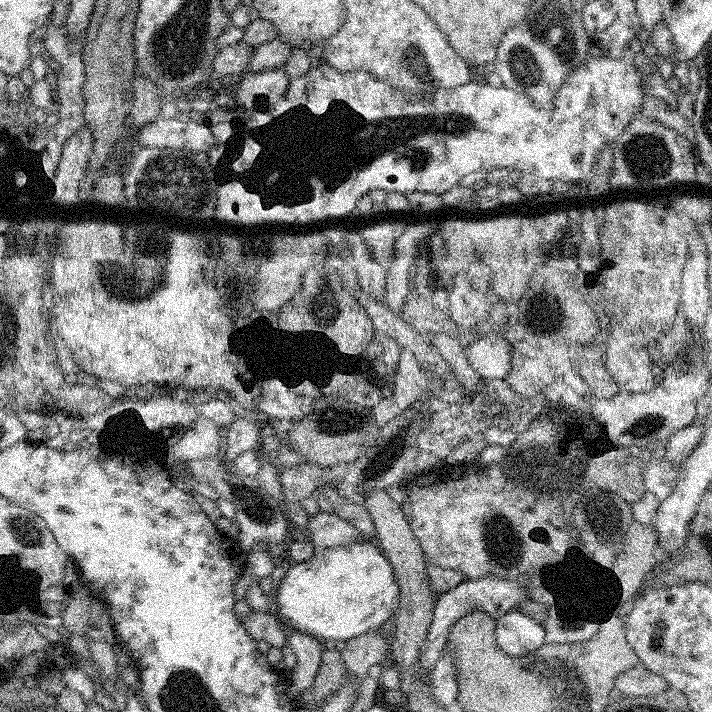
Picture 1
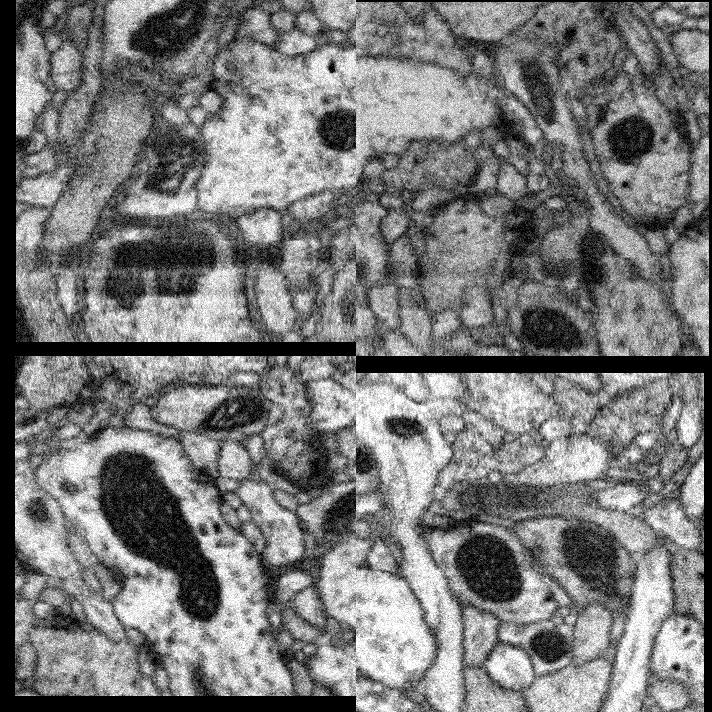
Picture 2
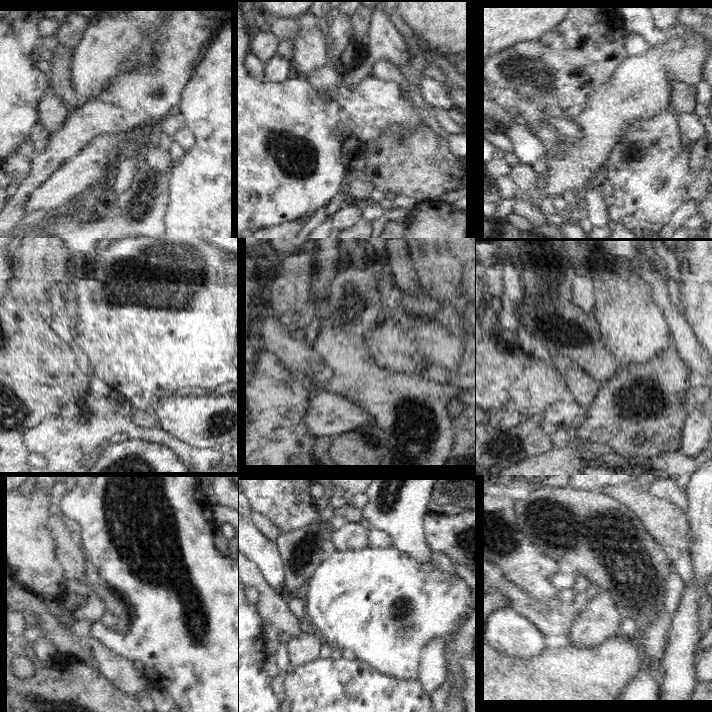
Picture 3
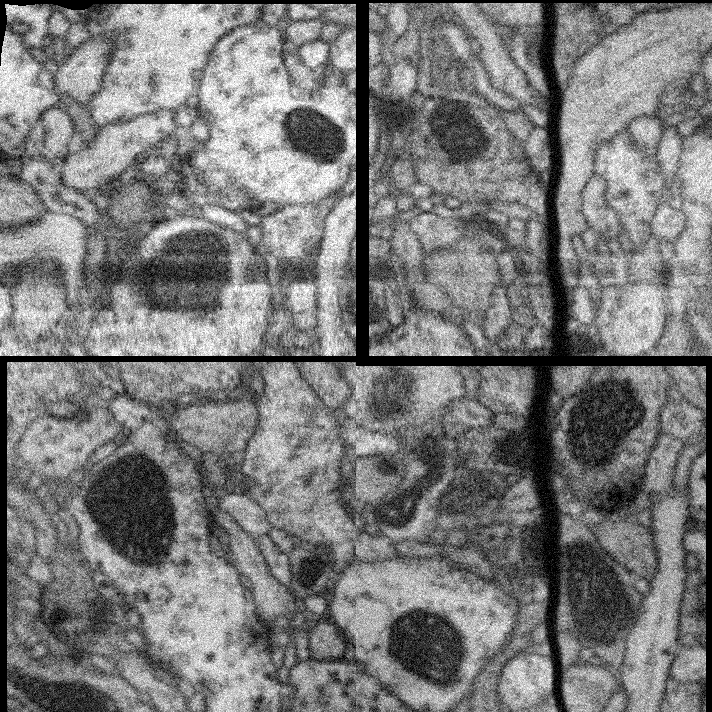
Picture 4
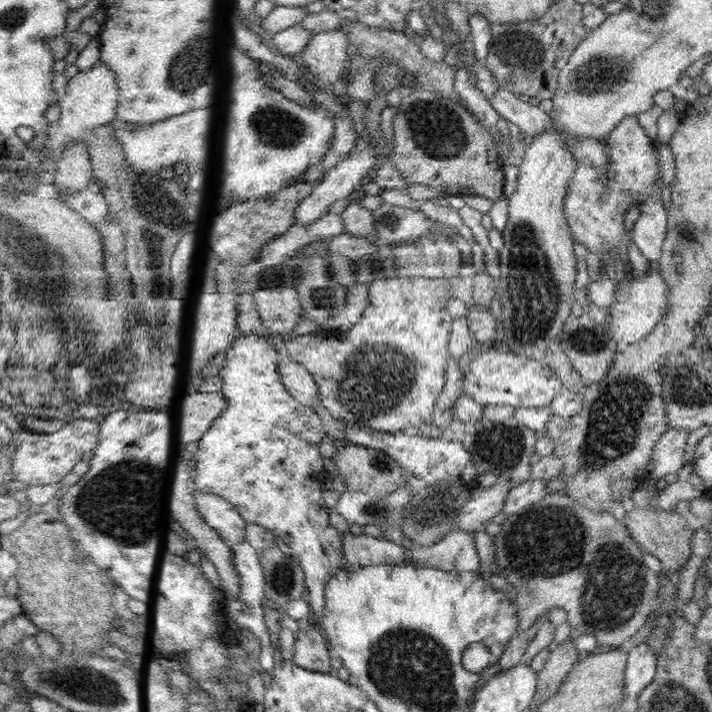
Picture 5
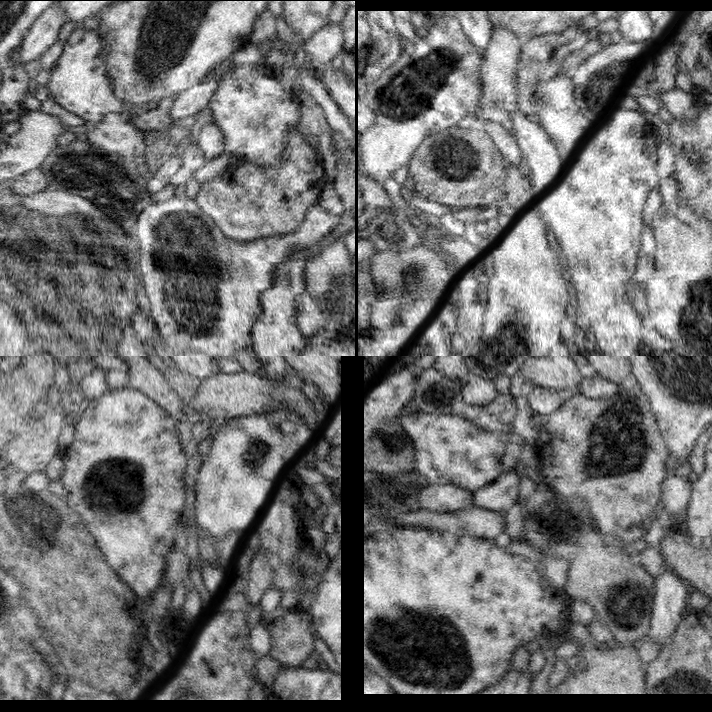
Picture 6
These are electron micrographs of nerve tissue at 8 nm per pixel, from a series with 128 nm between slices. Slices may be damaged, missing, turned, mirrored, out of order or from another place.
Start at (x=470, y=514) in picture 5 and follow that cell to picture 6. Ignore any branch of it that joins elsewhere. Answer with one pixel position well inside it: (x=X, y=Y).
(x=440, y=498)

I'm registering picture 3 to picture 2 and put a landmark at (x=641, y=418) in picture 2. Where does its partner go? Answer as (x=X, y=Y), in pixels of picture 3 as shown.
(x=648, y=402)

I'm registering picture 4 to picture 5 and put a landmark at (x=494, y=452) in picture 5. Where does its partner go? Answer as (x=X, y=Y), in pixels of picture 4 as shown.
(x=523, y=457)

